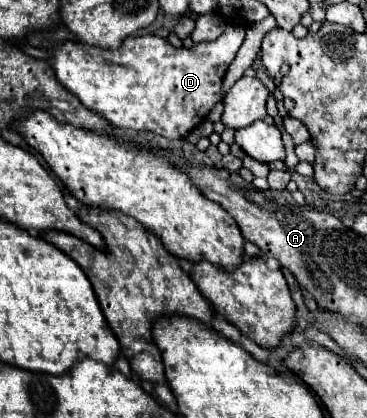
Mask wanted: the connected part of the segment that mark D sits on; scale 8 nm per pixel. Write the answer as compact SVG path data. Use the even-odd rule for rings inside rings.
M226 25L224 33L216 41L198 43L192 49L174 49L168 41L164 41L158 35L138 35L126 37L124 43L114 51L66 41L56 47L46 47L44 53L48 55L46 61L52 63L58 83L62 83L62 87L76 95L84 107L104 117L110 125L136 131L146 129L168 139L180 139L186 137L198 123L202 123L210 109L222 99L222 79L244 41L244 33L246 29L240 25Z

